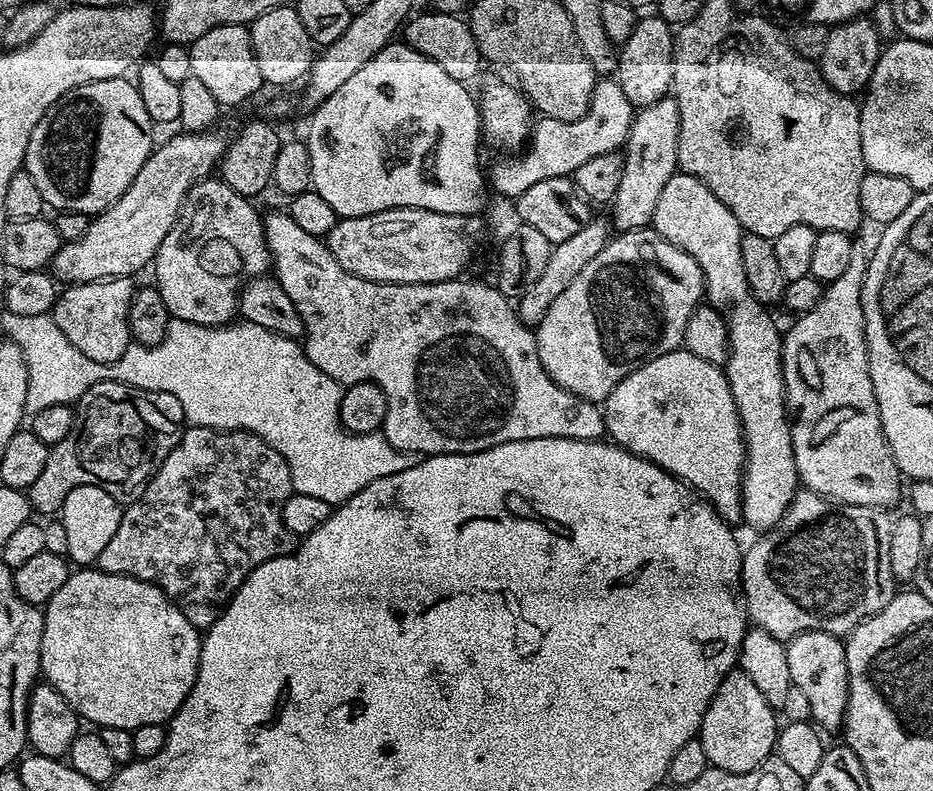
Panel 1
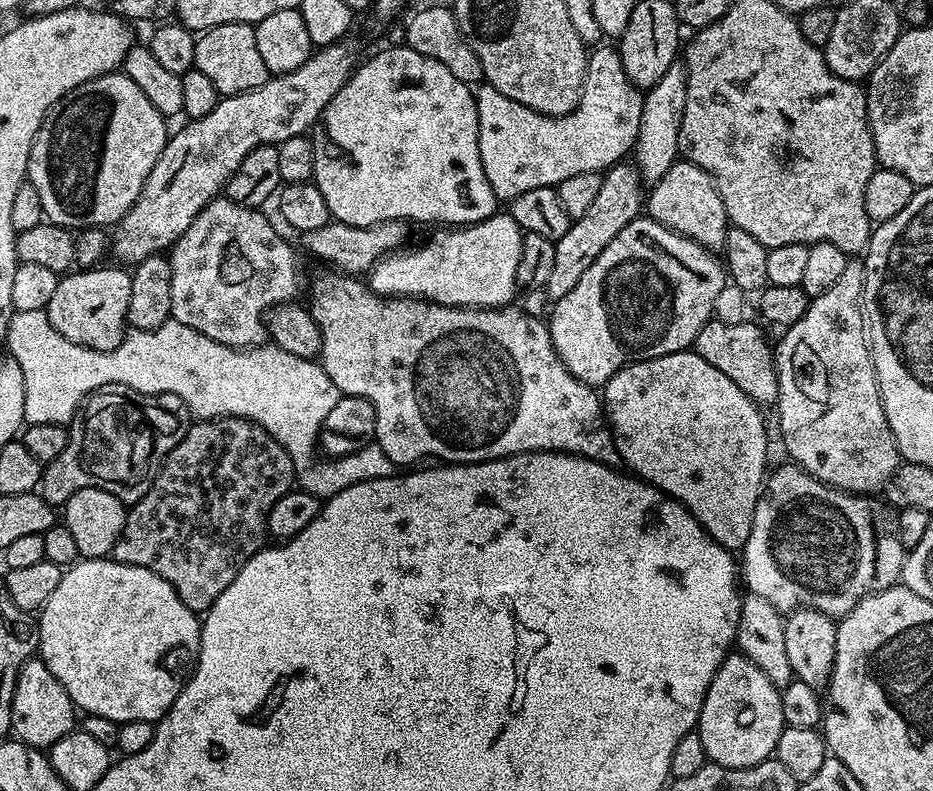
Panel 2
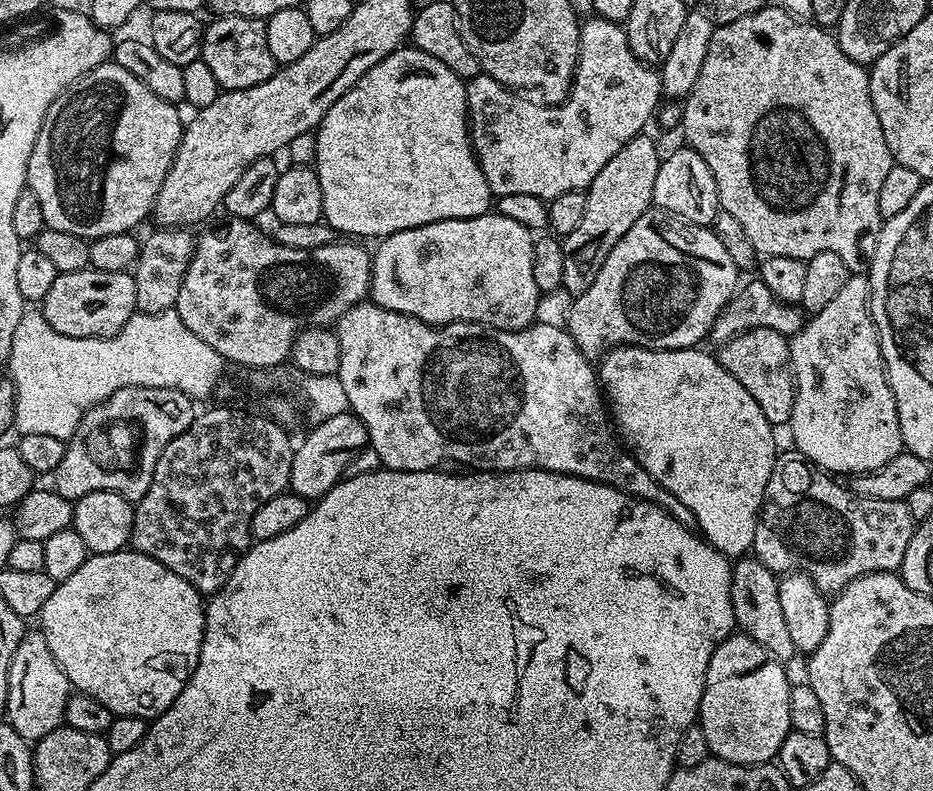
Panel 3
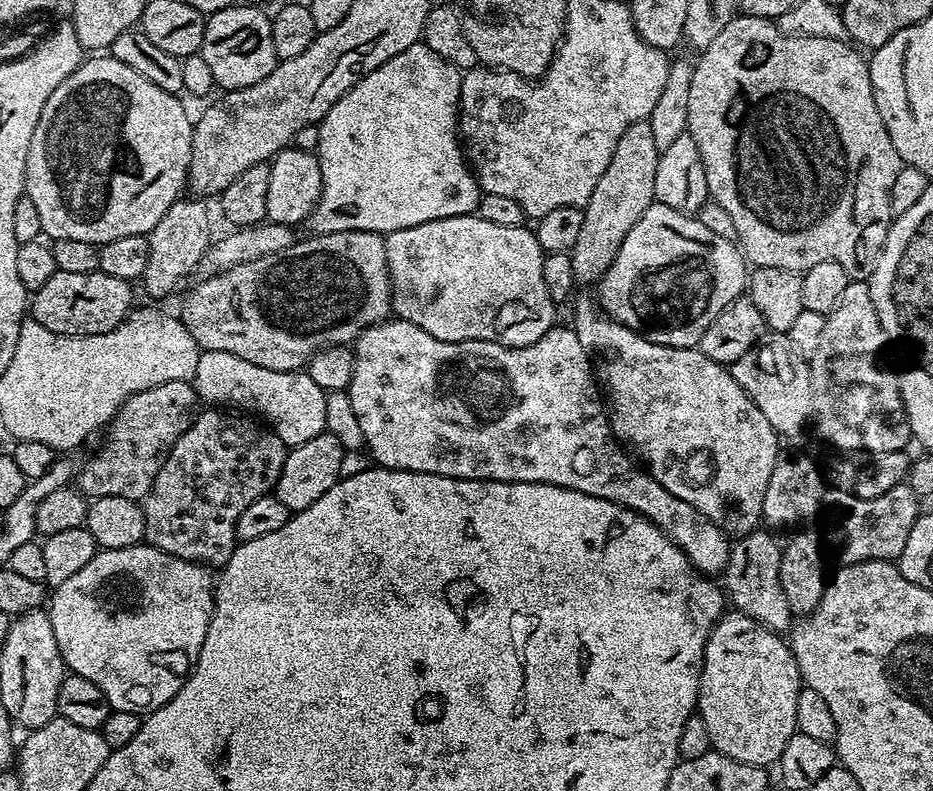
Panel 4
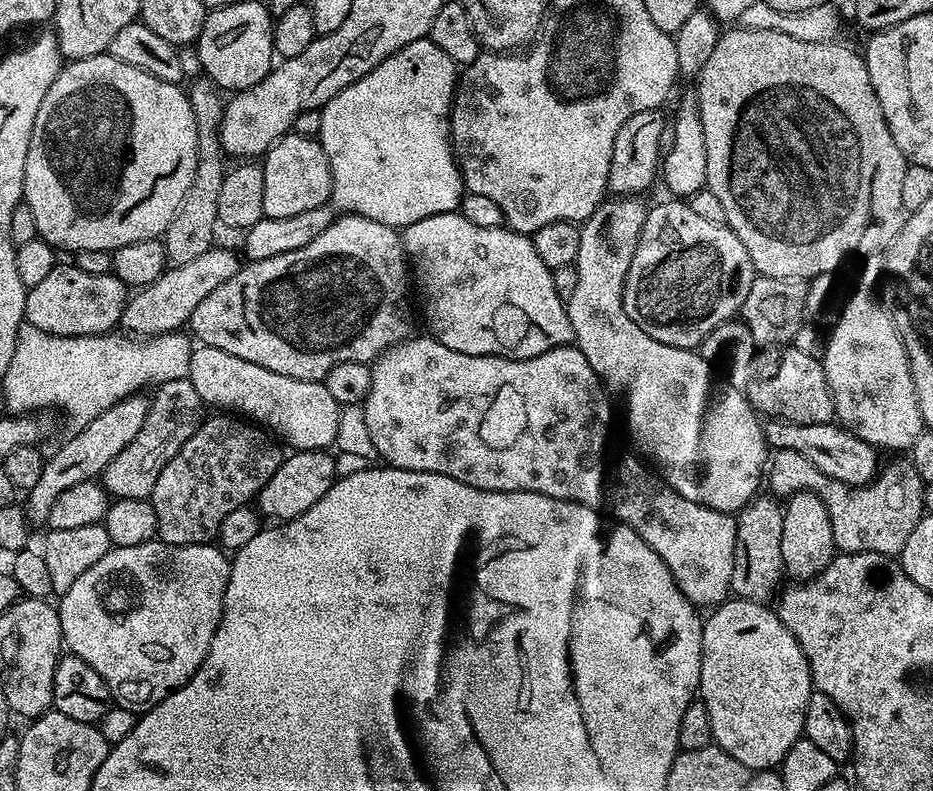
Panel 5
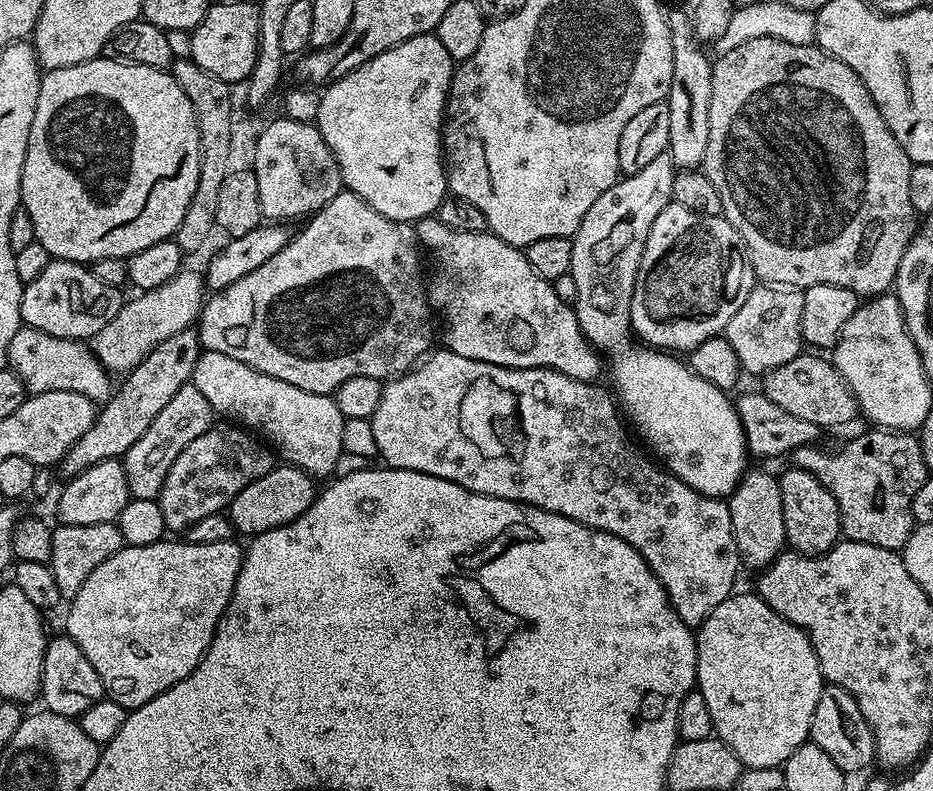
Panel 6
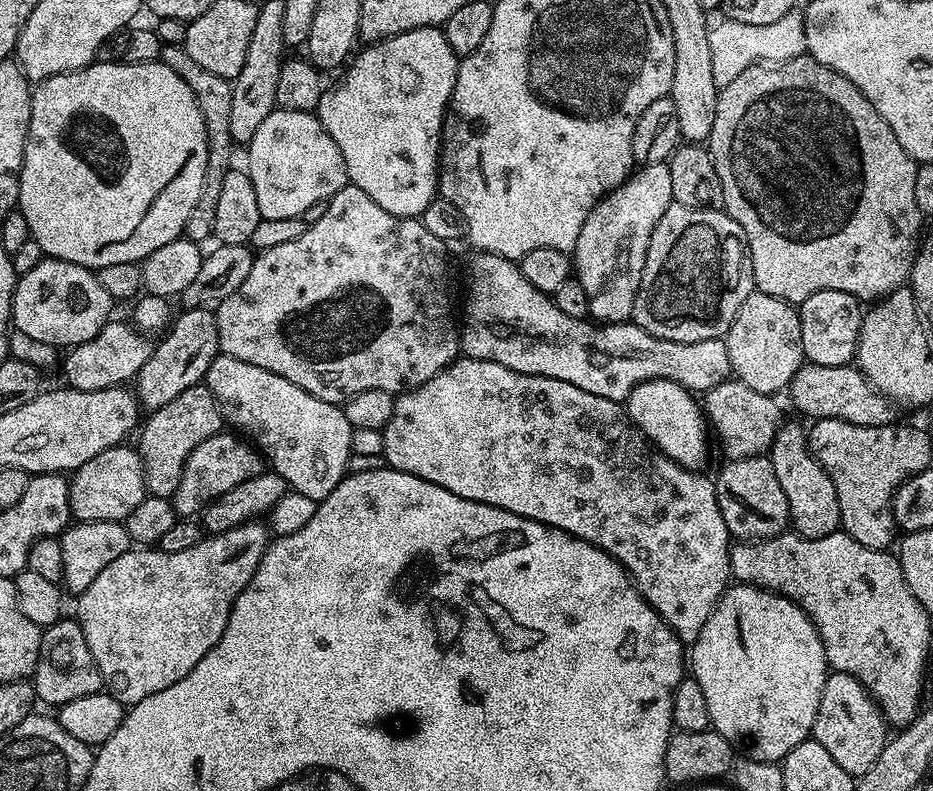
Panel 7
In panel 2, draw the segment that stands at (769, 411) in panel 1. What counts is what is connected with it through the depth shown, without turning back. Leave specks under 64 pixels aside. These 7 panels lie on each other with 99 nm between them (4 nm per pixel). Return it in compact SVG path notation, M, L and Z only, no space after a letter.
M677 159L670 170L662 174L660 181L651 185L646 196L646 212L651 219L686 238L696 240L706 249L720 250L724 247L730 221L722 206L722 198L706 170L694 166L688 160Z

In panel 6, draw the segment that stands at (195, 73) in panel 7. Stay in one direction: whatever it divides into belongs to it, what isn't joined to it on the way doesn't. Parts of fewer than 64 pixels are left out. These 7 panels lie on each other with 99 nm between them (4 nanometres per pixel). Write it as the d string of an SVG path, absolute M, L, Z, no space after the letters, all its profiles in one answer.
M173 59L170 65L172 76L182 86L186 98L190 98L190 106L194 106L194 118L198 126L198 142L200 143L200 173L198 174L198 190L194 190L194 198L190 198L190 206L186 210L186 218L178 226L174 237L181 252L196 252L214 232L216 211L218 210L218 189L222 186L222 178L230 170L228 164L232 160L232 92L233 85L222 82L222 78L214 78L210 70L202 70L192 60Z

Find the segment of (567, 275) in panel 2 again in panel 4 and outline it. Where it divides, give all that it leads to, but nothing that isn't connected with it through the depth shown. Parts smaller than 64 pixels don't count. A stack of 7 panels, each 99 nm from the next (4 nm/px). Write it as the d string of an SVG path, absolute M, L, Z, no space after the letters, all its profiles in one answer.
M647 120L634 122L634 126L618 138L618 146L614 146L614 158L610 158L606 174L598 178L594 194L590 194L583 207L582 231L578 233L578 242L574 242L570 253L577 285L595 285L603 278L634 222L638 222L638 218L642 218L654 203L654 174L658 170L660 154L658 147L654 146L653 131Z

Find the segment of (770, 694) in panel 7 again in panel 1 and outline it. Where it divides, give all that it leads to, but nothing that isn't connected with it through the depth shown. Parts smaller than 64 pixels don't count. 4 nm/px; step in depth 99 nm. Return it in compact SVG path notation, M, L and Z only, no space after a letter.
M733 670L721 682L700 723L698 739L713 768L727 772L749 772L773 755L778 735L777 713L762 698L758 686L746 673Z

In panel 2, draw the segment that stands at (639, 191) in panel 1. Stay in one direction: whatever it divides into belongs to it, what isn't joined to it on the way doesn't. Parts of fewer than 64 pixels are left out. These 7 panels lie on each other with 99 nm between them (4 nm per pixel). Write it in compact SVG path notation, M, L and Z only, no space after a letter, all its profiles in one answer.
M677 62L670 66L670 70L666 70L666 74L662 74L662 78L658 78L658 82L654 82L652 88L644 92L642 122L634 149L634 163L645 185L657 184L662 174L666 174L666 170L670 170L670 166L676 163L680 156L678 130L688 101L687 89L688 71L683 62Z

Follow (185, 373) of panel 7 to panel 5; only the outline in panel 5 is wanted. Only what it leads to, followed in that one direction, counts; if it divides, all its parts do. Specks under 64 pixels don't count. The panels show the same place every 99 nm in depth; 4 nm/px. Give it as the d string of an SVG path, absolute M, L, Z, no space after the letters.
M133 394L122 398L110 410L98 414L84 428L75 429L72 437L57 450L53 456L49 455L42 466L42 478L38 478L37 484L26 493L26 511L28 513L29 525L47 525L50 506L54 506L54 498L62 494L65 490L70 490L78 486L78 482L83 480L96 480L103 477L106 466L122 454L130 442L134 442L134 434L142 430L142 422L148 413L149 397L144 394Z

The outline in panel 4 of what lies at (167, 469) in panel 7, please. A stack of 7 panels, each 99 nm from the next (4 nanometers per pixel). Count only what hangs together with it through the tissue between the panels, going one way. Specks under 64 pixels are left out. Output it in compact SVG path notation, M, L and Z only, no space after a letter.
M187 380L162 382L128 397L103 433L104 445L83 461L78 477L80 491L89 498L117 496L143 501L174 442L196 420L196 404L196 389Z

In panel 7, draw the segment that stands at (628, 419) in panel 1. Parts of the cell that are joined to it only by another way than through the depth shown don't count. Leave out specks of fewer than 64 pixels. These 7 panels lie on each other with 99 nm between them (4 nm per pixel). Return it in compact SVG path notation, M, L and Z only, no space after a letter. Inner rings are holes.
M667 163L645 164L590 210L574 249L574 276L586 290L588 316L593 321L623 324L631 317L652 231L673 202ZM651 380L632 388L626 401L629 420L639 428L665 456L678 462L683 468L703 469L708 460L708 440L710 444L710 425L698 403L697 397L678 382Z

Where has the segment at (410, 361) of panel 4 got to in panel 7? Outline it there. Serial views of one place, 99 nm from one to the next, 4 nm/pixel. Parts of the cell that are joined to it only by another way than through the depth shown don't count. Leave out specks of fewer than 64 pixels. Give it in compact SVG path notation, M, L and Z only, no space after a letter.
M458 358L450 367L443 368L437 376L430 378L430 382L396 396L394 414L390 414L390 422L386 422L382 429L383 436L382 455L387 467L414 474L426 482L434 482L434 486L442 486L442 490L450 490L450 494L458 494L458 498L470 498L470 502L486 502L486 506L496 506L496 502L500 502L500 507L506 504L510 514L518 514L522 518L530 518L534 522L542 522L571 536L577 536L613 556L628 571L633 584L644 595L644 601L665 620L672 628L672 633L685 646L691 646L698 634L702 634L706 618L710 618L714 606L732 580L730 537L726 518L722 518L722 510L718 510L715 479L711 475L700 476L704 474L691 468L683 468L653 447L629 420L627 411L610 398L598 398L598 394L578 390L578 386L570 386L570 382L558 382L558 378L527 376L506 366L498 366L498 362Z

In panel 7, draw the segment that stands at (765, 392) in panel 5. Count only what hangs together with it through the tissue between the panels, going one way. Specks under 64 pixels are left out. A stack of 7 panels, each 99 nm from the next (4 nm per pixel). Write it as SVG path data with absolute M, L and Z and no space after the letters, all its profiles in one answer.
M806 362L796 371L786 392L792 395L793 406L812 420L838 418L854 422L854 426L882 426L898 420L897 405L882 395L856 366L818 366Z

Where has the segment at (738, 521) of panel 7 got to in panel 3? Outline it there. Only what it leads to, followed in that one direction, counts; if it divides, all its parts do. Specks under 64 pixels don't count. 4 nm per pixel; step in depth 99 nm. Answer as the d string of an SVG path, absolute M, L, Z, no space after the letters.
M737 559L732 566L730 598L734 606L736 628L742 630L743 635L754 638L758 646L762 646L771 656L781 662L788 662L791 656L797 655L796 647L786 627L786 617L782 614L780 581L777 573L770 571L761 560Z

